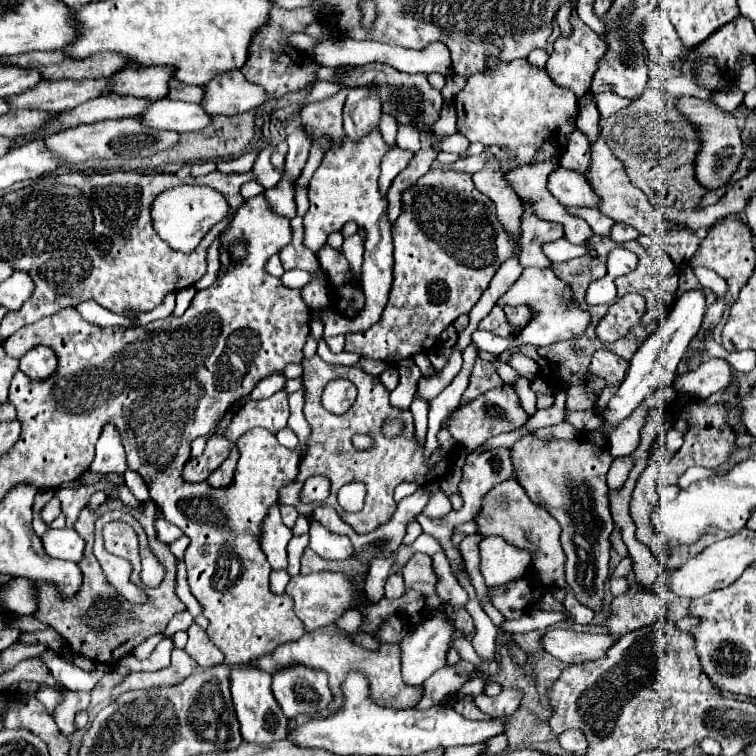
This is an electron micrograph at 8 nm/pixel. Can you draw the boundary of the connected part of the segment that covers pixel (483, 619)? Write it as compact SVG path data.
M467 572L463 574L457 574L457 580L459 584L467 590L469 594L469 604L465 606L469 610L469 614L473 616L475 620L475 642L473 642L473 648L477 650L479 656L483 656L485 660L491 660L495 656L495 636L497 636L497 628L493 626L491 618L483 612L483 608L477 604L477 598L475 598L475 590L471 586L471 580L467 576Z

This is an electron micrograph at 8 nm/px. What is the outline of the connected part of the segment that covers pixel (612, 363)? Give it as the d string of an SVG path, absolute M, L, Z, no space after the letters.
M599 350L593 354L589 368L591 368L591 374L605 376L606 384L618 387L623 382L623 376L625 376L625 370L629 368L629 362L607 352L607 350Z

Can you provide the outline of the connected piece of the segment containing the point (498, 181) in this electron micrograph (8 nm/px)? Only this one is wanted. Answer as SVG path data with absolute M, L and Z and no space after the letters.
M489 158L485 162L485 166L473 174L473 182L483 194L487 194L495 202L499 220L503 220L507 230L513 234L515 242L519 242L521 202L519 202L517 194L513 192L513 188L509 186L509 182L505 180L505 172L501 172L497 160Z

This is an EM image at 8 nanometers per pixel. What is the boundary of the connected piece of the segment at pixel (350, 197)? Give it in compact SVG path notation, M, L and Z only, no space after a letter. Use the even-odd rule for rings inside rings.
M379 130L365 134L361 140L353 142L347 136L341 138L341 144L331 146L323 156L319 168L315 170L313 178L309 180L307 196L309 196L309 210L303 218L303 244L313 250L315 254L325 246L327 236L331 232L339 232L347 220L357 222L361 228L367 230L365 242L365 272L363 272L363 294L365 294L365 308L353 320L339 320L339 314L329 310L319 310L325 332L323 338L331 338L337 334L347 332L363 332L371 328L379 318L387 304L389 286L393 282L393 240L391 240L391 224L387 220L387 200L379 194L379 164L385 152L393 150L395 146L387 144Z

